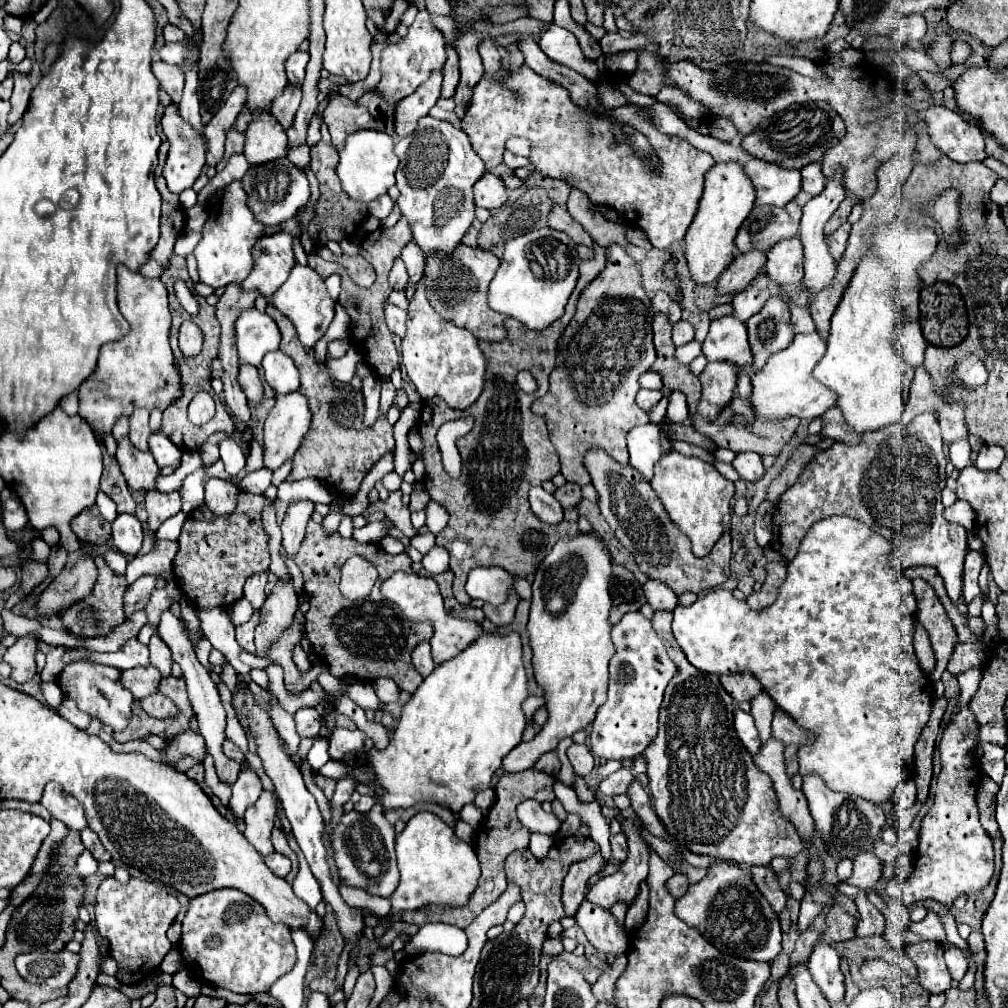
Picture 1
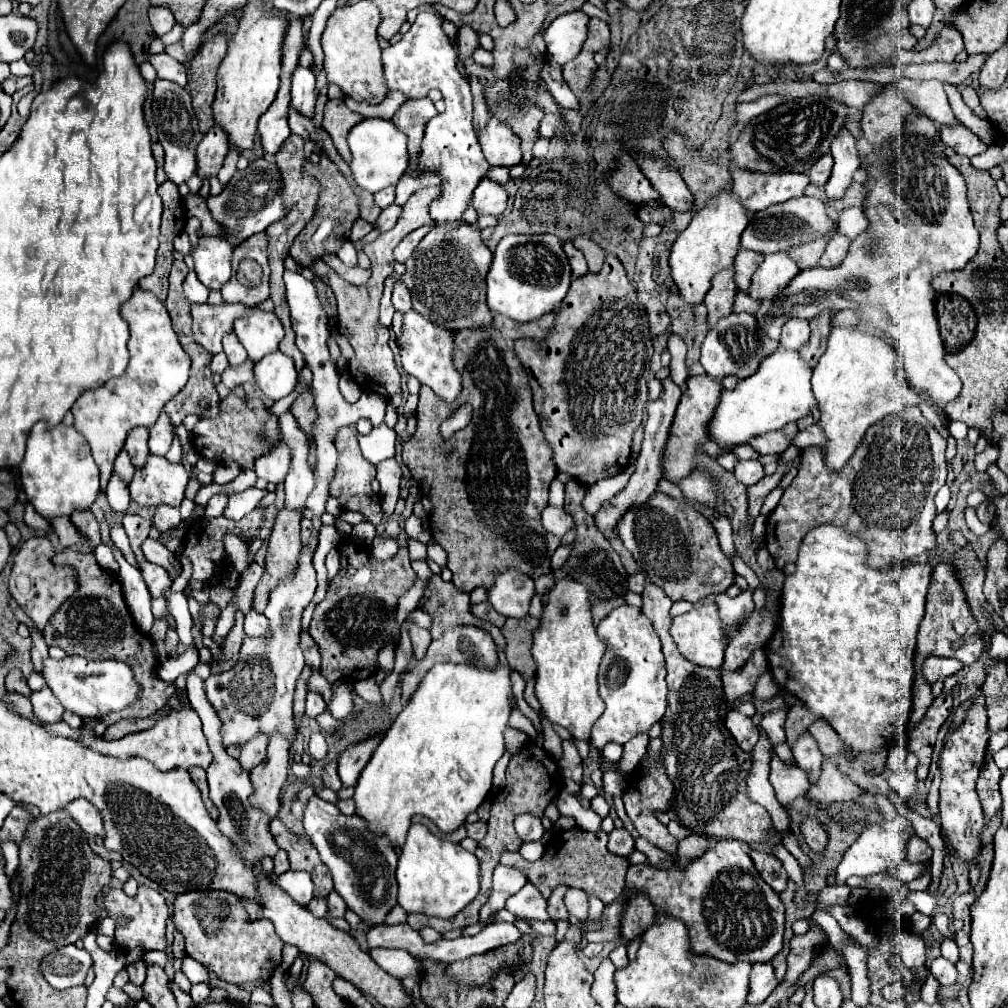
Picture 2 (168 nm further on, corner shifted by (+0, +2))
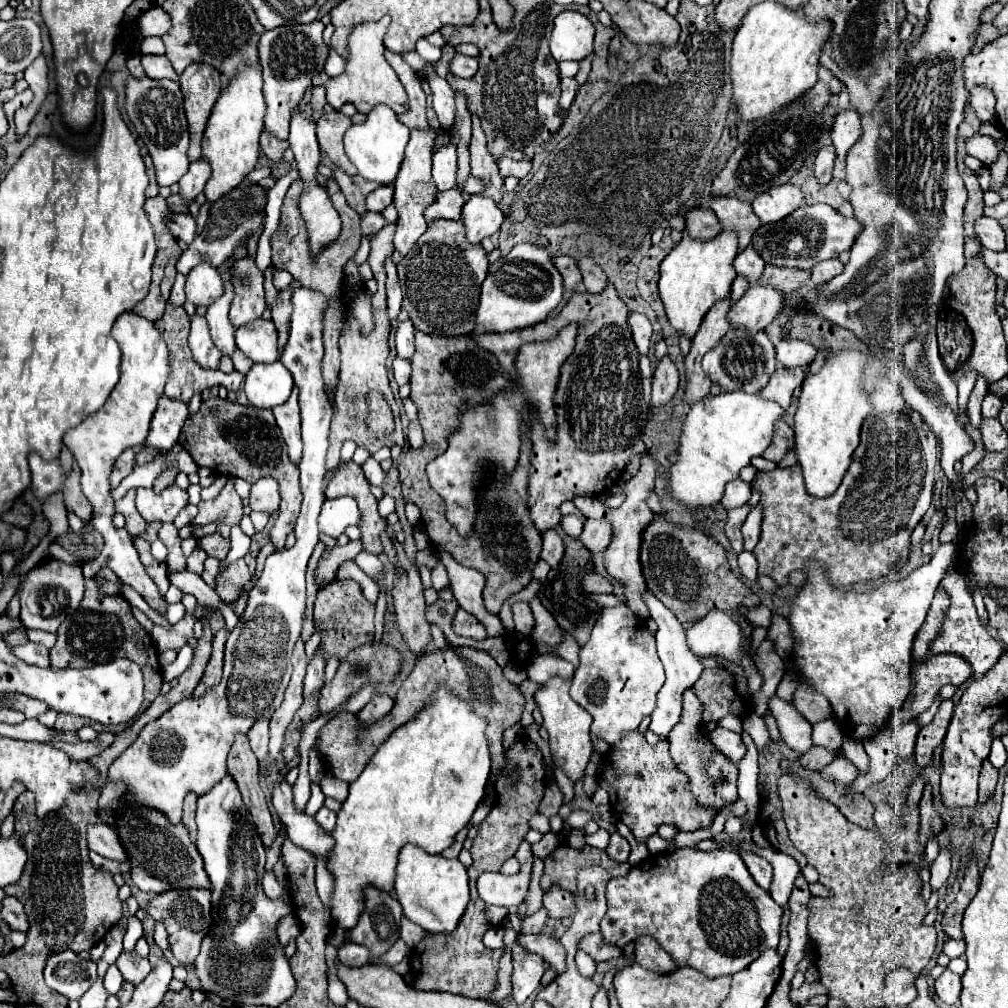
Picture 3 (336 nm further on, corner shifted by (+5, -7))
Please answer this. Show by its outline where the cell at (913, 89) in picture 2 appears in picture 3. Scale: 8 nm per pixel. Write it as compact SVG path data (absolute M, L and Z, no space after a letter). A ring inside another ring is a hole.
M980 132L966 138L966 152L982 162L996 162L998 158L998 148L994 144L994 138L982 136Z

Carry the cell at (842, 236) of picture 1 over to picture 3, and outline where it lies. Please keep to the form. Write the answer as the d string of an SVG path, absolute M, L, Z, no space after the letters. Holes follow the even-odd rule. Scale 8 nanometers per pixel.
M838 258L822 260L822 262L814 264L812 270L810 270L810 272L812 272L812 282L814 282L814 284L820 284L820 282L824 282L824 280L830 280L830 278L838 276L838 274L842 272L842 268L844 268L844 264L842 264Z

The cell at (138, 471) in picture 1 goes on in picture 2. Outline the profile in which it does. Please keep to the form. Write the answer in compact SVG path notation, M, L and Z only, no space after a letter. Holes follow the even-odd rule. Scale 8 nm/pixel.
M149 457L143 469L135 471L129 485L131 497L143 507L157 507L161 503L179 507L185 495L189 473L181 463L169 463L165 457Z

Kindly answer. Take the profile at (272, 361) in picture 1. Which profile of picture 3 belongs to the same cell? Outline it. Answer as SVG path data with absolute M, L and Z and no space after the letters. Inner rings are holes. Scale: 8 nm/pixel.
M254 364L246 374L246 396L256 408L272 408L284 404L292 394L292 374L280 364Z

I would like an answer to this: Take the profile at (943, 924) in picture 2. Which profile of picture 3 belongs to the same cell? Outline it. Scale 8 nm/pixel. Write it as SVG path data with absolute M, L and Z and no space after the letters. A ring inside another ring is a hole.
M948 940L946 944L944 944L944 954L948 956L948 958L958 958L958 956L962 956L964 954L964 950L966 950L966 942L964 940Z

